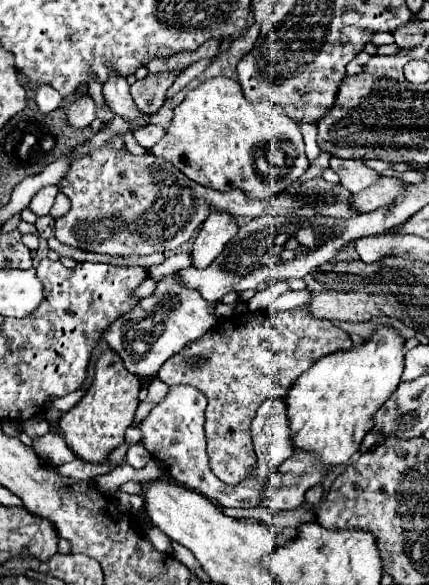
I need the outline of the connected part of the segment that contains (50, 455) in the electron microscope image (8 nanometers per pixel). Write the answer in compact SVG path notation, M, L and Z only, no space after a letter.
M48 433L44 437L34 439L32 447L34 447L36 455L42 461L48 461L48 465L52 465L52 467L58 467L58 465L64 465L64 463L76 459L76 455L68 449L66 441L56 433Z

